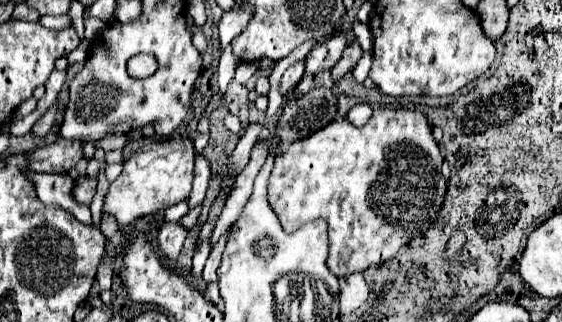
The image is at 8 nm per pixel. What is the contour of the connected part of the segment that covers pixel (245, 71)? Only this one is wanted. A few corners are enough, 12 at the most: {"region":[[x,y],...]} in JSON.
{"region":[[241,62],[235,70],[239,84],[247,84],[257,72],[257,62]]}

